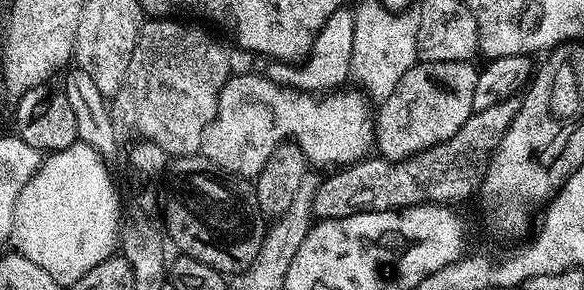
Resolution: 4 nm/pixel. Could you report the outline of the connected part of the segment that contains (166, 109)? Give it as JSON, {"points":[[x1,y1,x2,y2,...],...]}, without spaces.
{"points":[[149,18,142,23,127,78,111,98,113,119,122,129,155,142,173,158,200,153,203,130,215,118,219,94,231,75,224,46,203,29,179,21]]}

